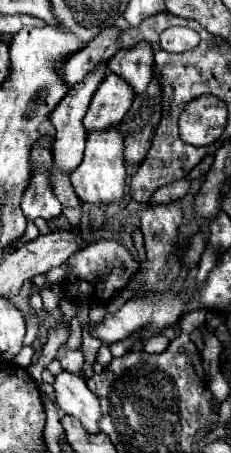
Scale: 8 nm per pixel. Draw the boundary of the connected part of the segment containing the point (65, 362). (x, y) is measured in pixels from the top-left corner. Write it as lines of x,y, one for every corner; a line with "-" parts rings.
62,344
56,356
58,356
58,362
62,364
62,368
66,372
72,372
72,374
80,374
82,376
84,354
80,350
70,350
70,348
66,348
66,344

